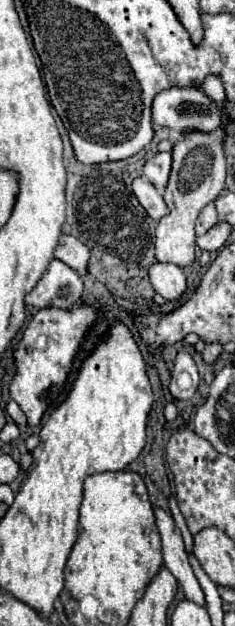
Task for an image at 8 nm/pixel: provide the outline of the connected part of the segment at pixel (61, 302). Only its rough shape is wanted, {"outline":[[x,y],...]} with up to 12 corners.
{"outline":[[52,259],[26,305],[70,309],[80,301],[80,275]]}

